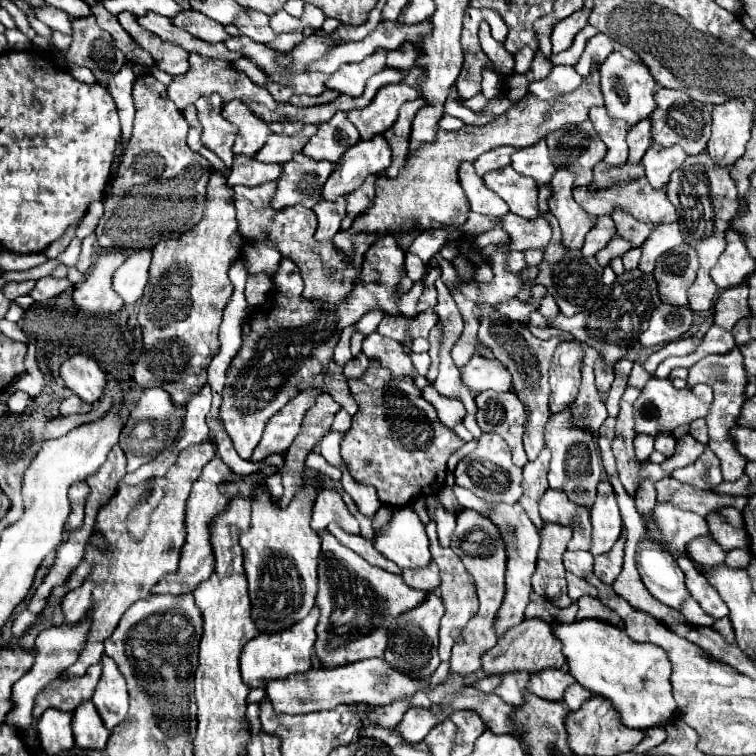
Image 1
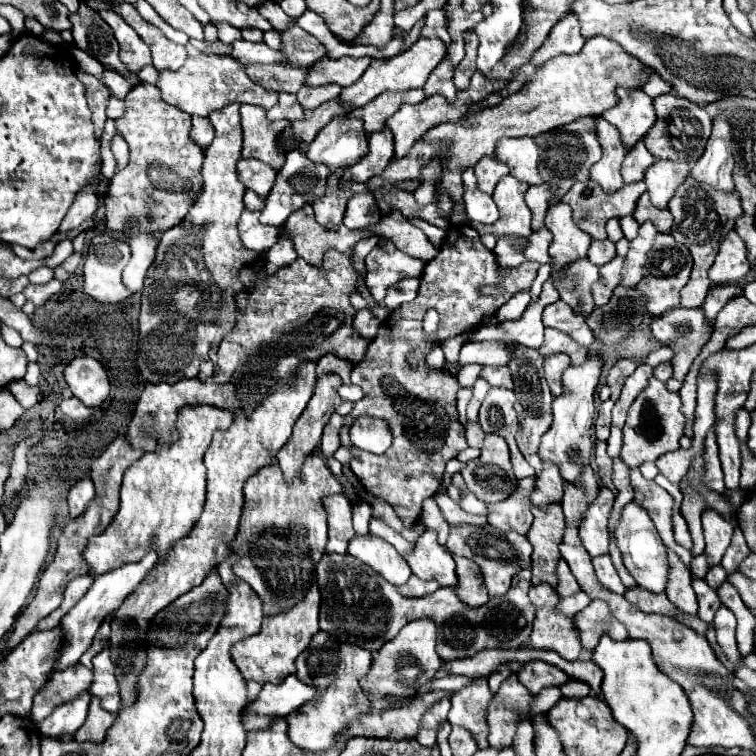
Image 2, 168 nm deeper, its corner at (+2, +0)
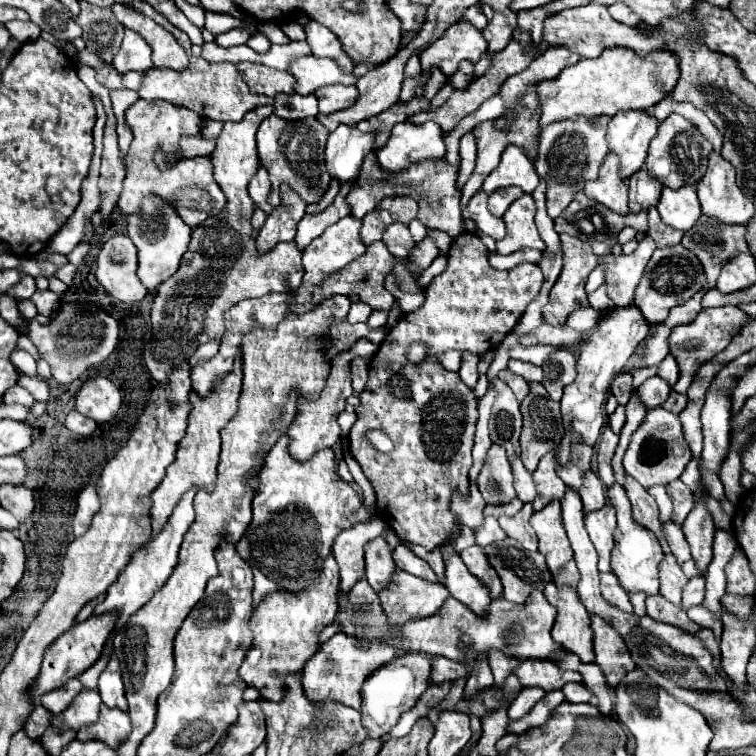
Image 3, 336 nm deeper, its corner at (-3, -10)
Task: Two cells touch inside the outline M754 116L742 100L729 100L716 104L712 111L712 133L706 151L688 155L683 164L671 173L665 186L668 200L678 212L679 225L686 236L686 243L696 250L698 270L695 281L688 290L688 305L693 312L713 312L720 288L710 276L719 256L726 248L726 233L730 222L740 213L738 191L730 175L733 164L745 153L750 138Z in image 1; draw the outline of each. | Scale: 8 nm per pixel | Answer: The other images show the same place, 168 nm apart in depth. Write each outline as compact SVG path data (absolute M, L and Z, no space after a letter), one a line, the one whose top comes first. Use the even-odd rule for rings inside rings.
M742 100L716 104L712 111L712 133L706 152L717 165L733 165L745 153L754 116Z
M709 152L688 155L683 164L671 173L665 186L668 200L678 212L679 225L686 236L686 243L696 250L698 270L695 281L688 290L688 305L693 312L713 312L720 288L710 276L719 256L726 248L726 233L730 222L740 213L738 191L730 175L732 165L717 165Z

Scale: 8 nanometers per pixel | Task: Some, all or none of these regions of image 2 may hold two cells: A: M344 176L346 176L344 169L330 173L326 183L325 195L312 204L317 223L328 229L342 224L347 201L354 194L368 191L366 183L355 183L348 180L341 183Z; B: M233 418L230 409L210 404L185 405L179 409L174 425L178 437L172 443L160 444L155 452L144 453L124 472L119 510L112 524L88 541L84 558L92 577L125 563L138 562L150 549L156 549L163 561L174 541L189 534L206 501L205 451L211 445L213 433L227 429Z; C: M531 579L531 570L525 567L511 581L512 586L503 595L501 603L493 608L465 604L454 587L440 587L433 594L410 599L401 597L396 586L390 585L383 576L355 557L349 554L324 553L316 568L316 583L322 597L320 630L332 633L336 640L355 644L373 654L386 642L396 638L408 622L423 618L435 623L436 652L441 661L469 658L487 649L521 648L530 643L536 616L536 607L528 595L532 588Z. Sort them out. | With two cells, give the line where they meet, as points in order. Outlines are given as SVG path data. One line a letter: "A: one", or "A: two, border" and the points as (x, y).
A: one
B: one
C: one

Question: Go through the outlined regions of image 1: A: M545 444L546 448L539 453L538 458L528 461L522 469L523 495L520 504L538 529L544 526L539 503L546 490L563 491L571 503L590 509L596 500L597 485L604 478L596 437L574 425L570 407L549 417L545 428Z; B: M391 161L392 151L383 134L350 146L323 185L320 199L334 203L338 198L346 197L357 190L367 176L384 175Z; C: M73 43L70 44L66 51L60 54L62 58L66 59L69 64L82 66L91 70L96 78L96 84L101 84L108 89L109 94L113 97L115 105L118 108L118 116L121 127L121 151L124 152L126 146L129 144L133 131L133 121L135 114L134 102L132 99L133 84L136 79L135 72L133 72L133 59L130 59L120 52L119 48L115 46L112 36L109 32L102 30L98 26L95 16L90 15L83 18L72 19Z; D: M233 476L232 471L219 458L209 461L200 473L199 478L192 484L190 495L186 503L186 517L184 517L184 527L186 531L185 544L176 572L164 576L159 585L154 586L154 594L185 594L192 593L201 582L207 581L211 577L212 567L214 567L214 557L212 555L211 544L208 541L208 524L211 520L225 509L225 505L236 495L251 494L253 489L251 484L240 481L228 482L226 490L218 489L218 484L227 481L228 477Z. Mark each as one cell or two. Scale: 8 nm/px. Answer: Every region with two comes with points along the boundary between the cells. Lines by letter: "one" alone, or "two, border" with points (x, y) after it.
A: two, border (546, 447), (551, 456), (545, 482), (548, 488)
B: one
C: two, border (129, 58), (107, 83), (106, 87)
D: one

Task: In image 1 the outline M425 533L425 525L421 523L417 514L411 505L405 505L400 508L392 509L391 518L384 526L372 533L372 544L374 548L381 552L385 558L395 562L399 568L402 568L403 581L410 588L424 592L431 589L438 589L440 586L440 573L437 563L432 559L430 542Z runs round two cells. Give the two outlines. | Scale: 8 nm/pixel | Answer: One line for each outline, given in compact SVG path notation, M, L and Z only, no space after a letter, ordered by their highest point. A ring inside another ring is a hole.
M411 505L392 509L391 518L372 533L372 544L399 568L420 568L432 559L430 542Z
M431 559L428 564L420 568L405 568L402 569L403 581L409 585L410 588L424 592L431 591L431 589L438 589L440 586L439 568L435 560Z

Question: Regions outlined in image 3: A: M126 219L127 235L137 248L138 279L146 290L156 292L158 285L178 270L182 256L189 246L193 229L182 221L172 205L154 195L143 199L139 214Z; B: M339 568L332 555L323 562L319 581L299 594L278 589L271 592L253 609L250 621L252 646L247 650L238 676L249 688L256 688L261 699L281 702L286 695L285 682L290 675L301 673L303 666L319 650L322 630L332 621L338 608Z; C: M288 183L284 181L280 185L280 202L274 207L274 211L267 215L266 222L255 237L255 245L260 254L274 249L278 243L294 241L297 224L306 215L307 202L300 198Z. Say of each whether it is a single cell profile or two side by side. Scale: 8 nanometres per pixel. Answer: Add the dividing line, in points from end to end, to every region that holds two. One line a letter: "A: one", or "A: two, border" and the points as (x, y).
A: one
B: one
C: one

